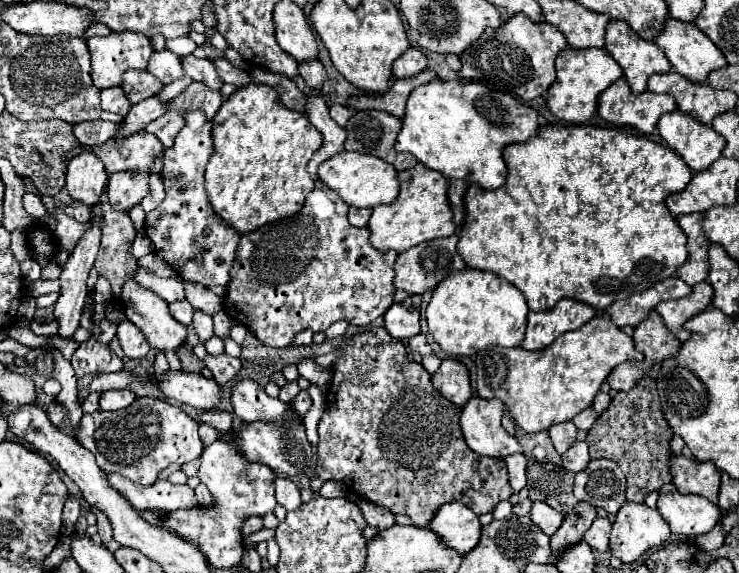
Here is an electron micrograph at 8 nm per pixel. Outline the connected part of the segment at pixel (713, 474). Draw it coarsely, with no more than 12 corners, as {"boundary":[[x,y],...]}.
{"boundary":[[672,455],[670,475],[680,493],[718,503],[720,471]]}

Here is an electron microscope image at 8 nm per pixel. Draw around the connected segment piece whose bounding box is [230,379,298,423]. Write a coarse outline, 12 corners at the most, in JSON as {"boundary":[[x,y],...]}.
{"boundary":[[240,381],[230,399],[246,423],[298,417],[256,381]]}

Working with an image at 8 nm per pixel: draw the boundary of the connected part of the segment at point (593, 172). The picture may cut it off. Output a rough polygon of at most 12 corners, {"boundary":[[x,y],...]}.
{"boundary":[[544,125],[464,197],[458,253],[532,311],[672,277],[690,167]]}

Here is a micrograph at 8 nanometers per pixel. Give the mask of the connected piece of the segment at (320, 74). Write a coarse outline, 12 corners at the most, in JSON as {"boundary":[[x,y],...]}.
{"boundary":[[320,61],[302,63],[306,85],[322,89],[328,73]]}

